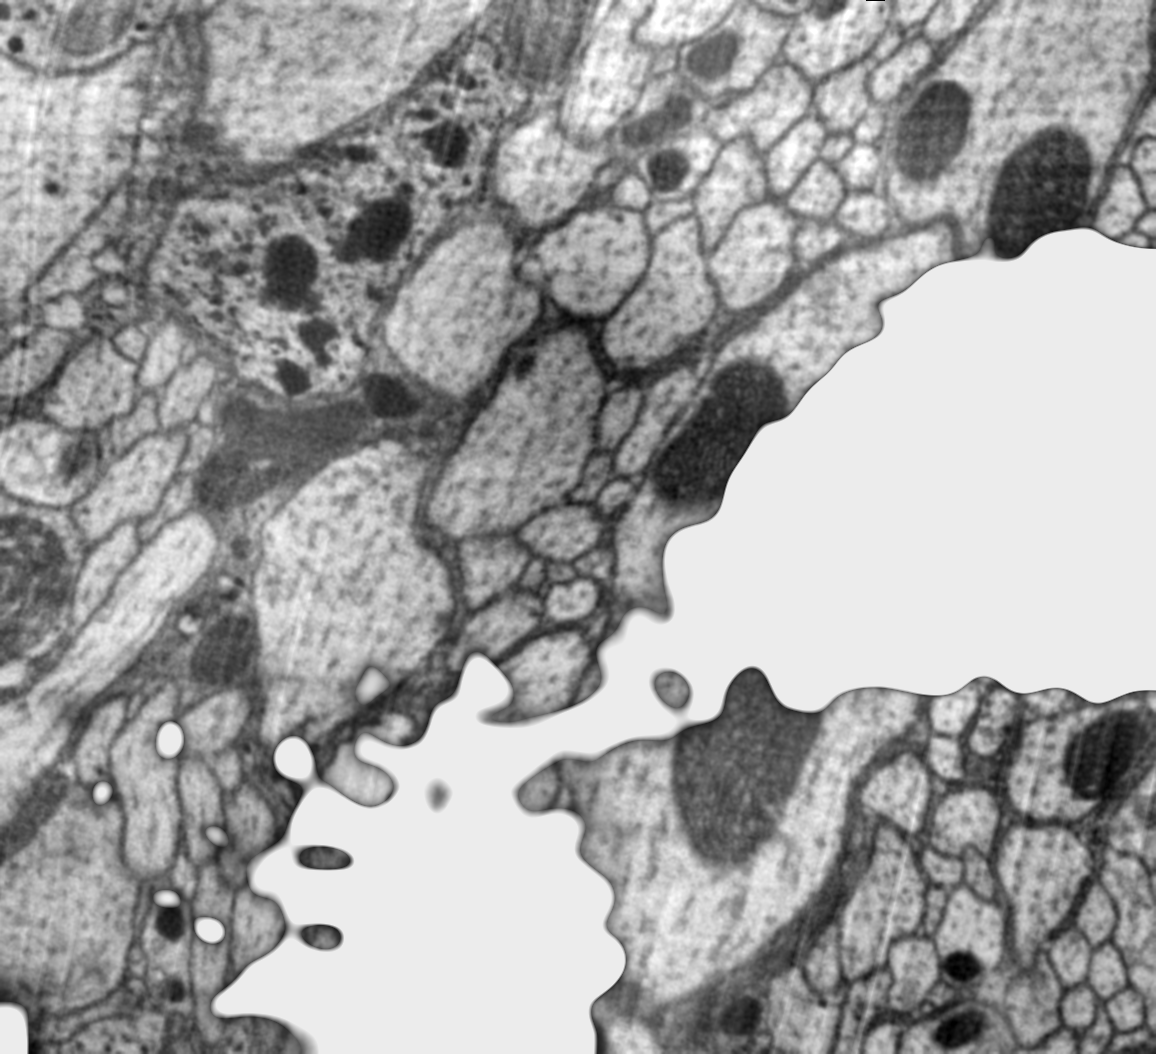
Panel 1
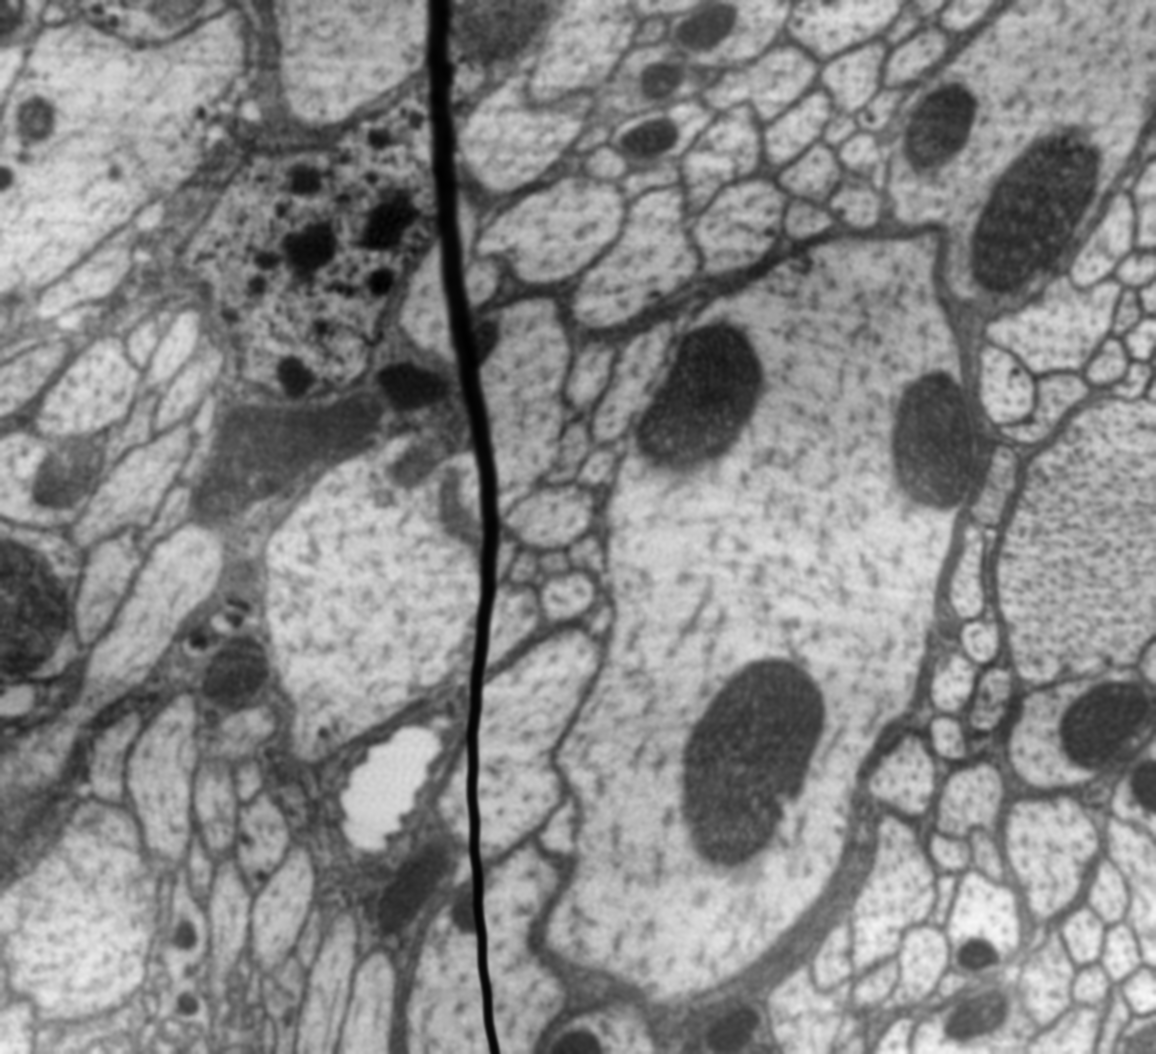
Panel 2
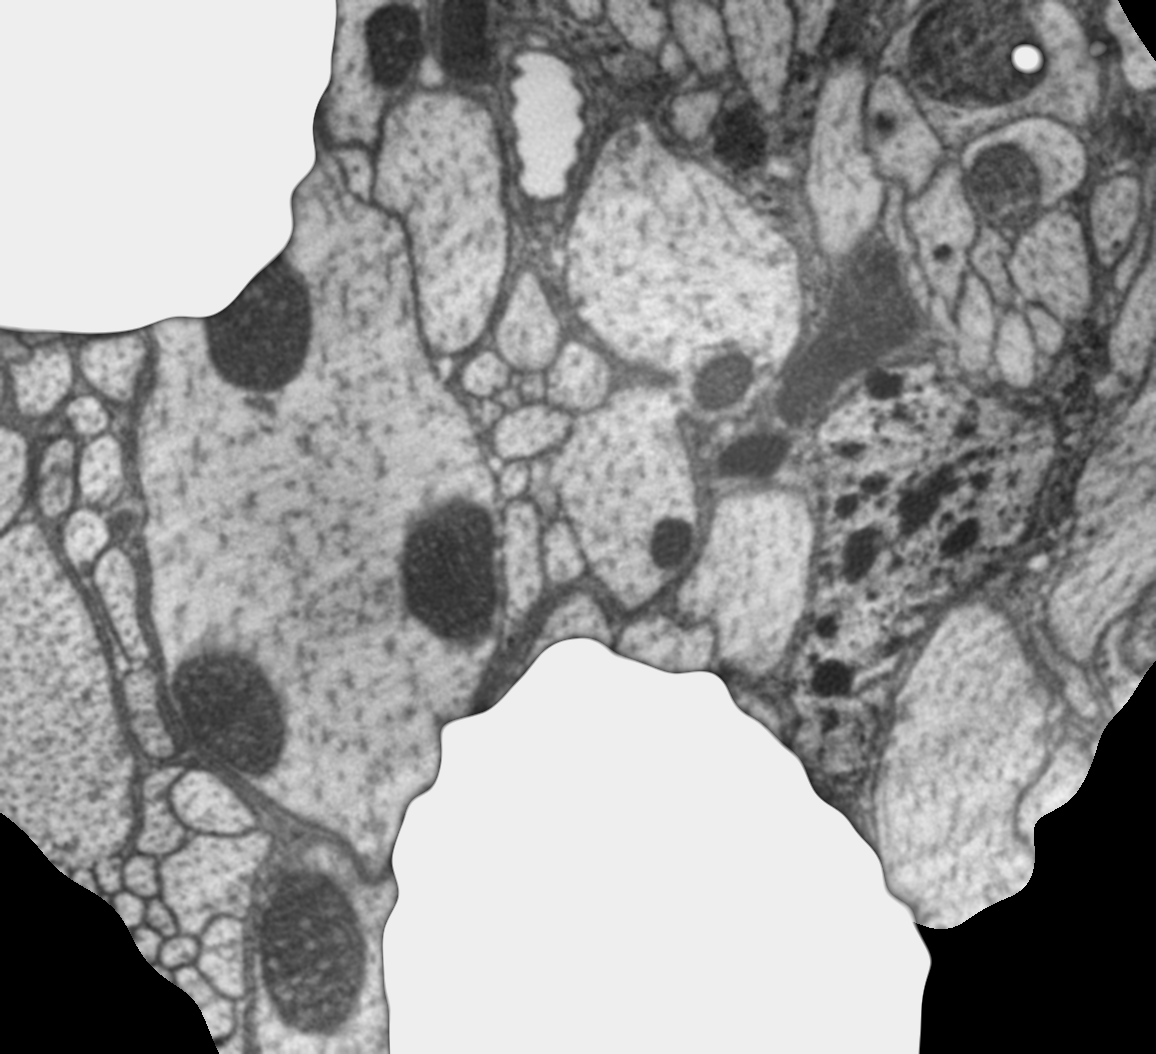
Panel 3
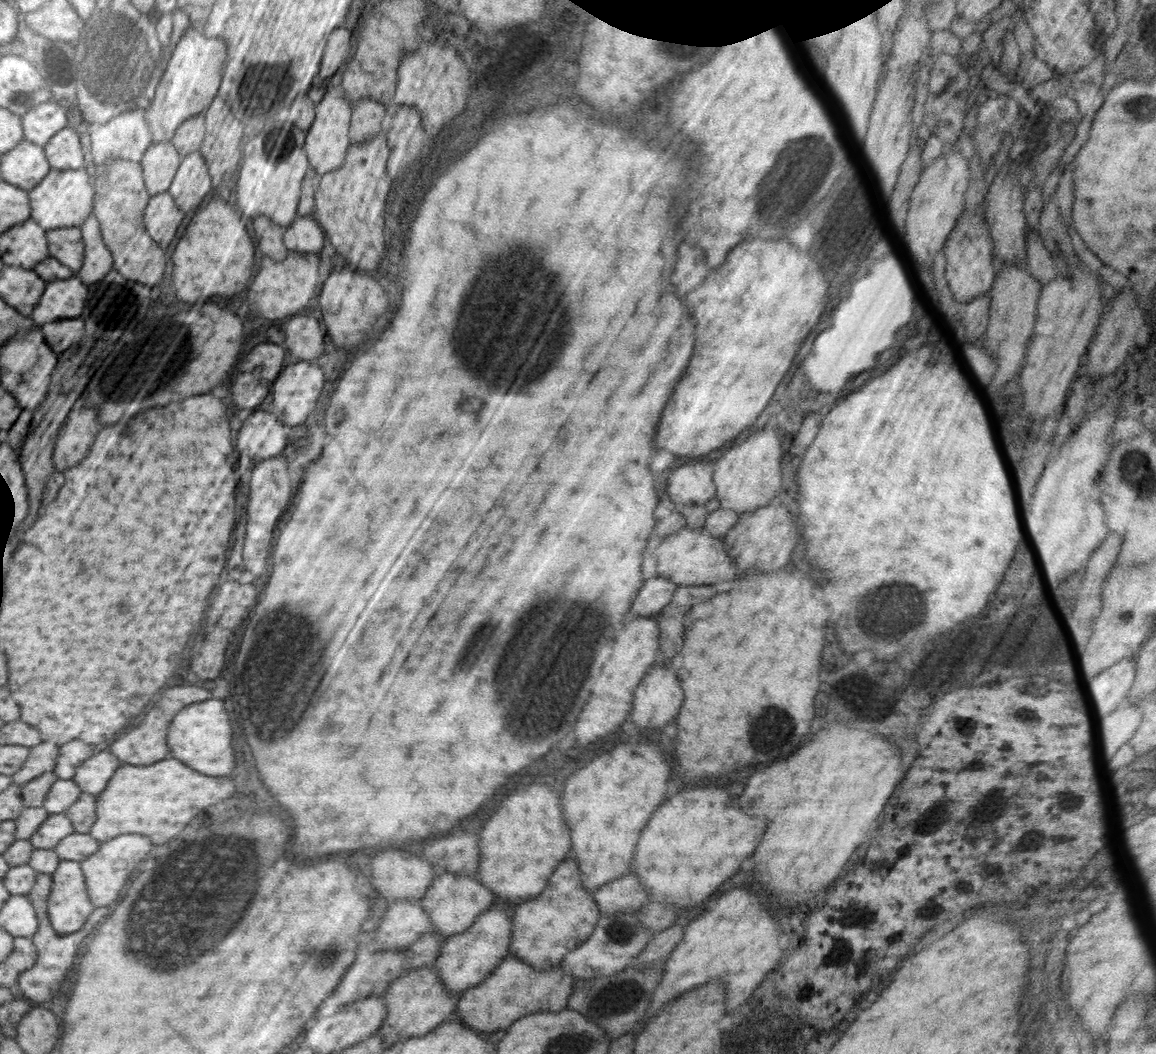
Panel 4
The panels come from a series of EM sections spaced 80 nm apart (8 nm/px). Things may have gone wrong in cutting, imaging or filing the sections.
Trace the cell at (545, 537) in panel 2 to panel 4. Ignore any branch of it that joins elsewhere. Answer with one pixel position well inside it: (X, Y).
(690, 556)

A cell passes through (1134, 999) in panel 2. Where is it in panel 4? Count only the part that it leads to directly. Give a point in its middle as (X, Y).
(126, 135)

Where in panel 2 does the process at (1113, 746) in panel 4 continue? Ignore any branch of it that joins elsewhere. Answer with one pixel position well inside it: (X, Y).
(181, 341)

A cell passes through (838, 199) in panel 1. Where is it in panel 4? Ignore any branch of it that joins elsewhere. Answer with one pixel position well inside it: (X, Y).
(450, 903)

